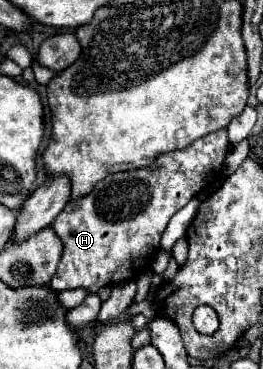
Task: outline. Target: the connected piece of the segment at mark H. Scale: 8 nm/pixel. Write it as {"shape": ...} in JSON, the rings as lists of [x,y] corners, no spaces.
{"shape":[[[219,129],[211,135],[193,141],[185,149],[159,155],[155,163],[145,169],[109,175],[103,181],[99,181],[89,195],[67,203],[65,209],[59,213],[59,217],[51,223],[51,229],[63,243],[63,255],[49,287],[53,291],[81,287],[87,289],[89,293],[97,293],[105,285],[117,285],[127,279],[139,279],[143,273],[147,273],[149,265],[153,263],[151,259],[157,255],[157,247],[169,219],[211,183],[213,173],[221,171],[227,151],[229,151],[227,131]]]}

